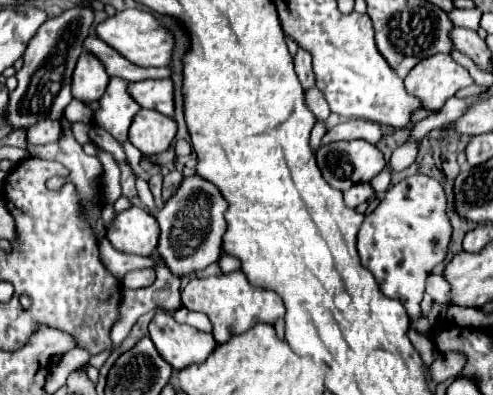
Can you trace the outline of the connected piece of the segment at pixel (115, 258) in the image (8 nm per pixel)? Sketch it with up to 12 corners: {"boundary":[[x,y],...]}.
{"boundary":[[99,240],[105,268],[123,280],[131,270],[155,268],[153,258],[119,252]]}

